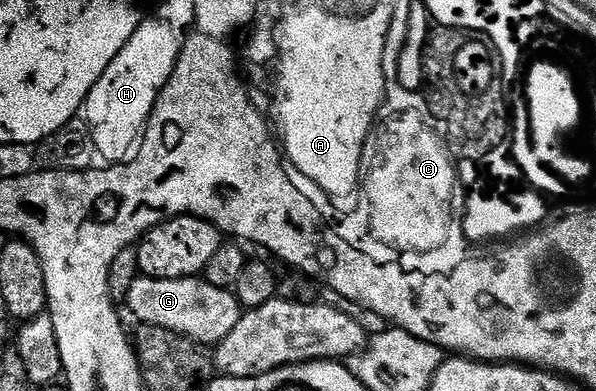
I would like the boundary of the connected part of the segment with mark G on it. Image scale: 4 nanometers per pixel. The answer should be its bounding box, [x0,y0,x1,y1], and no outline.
[127,272,243,344]

